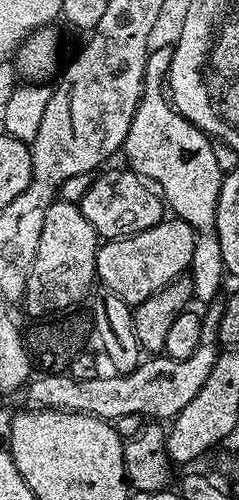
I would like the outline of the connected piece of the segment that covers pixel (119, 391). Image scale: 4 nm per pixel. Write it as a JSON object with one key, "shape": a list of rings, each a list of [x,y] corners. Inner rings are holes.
{"shape":[[[223,301],[207,303],[205,310],[208,311],[203,311],[200,319],[202,340],[198,348],[194,348],[194,356],[186,356],[186,360],[172,362],[168,366],[155,366],[144,360],[129,374],[111,376],[112,378],[73,378],[68,372],[44,372],[39,375],[41,378],[33,377],[27,383],[27,405],[37,410],[68,410],[71,414],[92,414],[105,420],[132,418],[135,414],[145,414],[145,419],[148,420],[172,420],[182,412],[186,404],[190,404],[198,396],[222,351],[218,340],[218,324],[222,324]]]}

